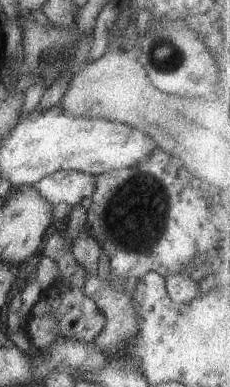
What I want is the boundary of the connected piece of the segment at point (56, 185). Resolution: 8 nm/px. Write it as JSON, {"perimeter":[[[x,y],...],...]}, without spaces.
{"perimeter":[[[60,170],[30,186],[50,205],[63,203],[74,206],[74,204],[79,204],[84,197],[92,197],[94,176],[82,172]]]}

